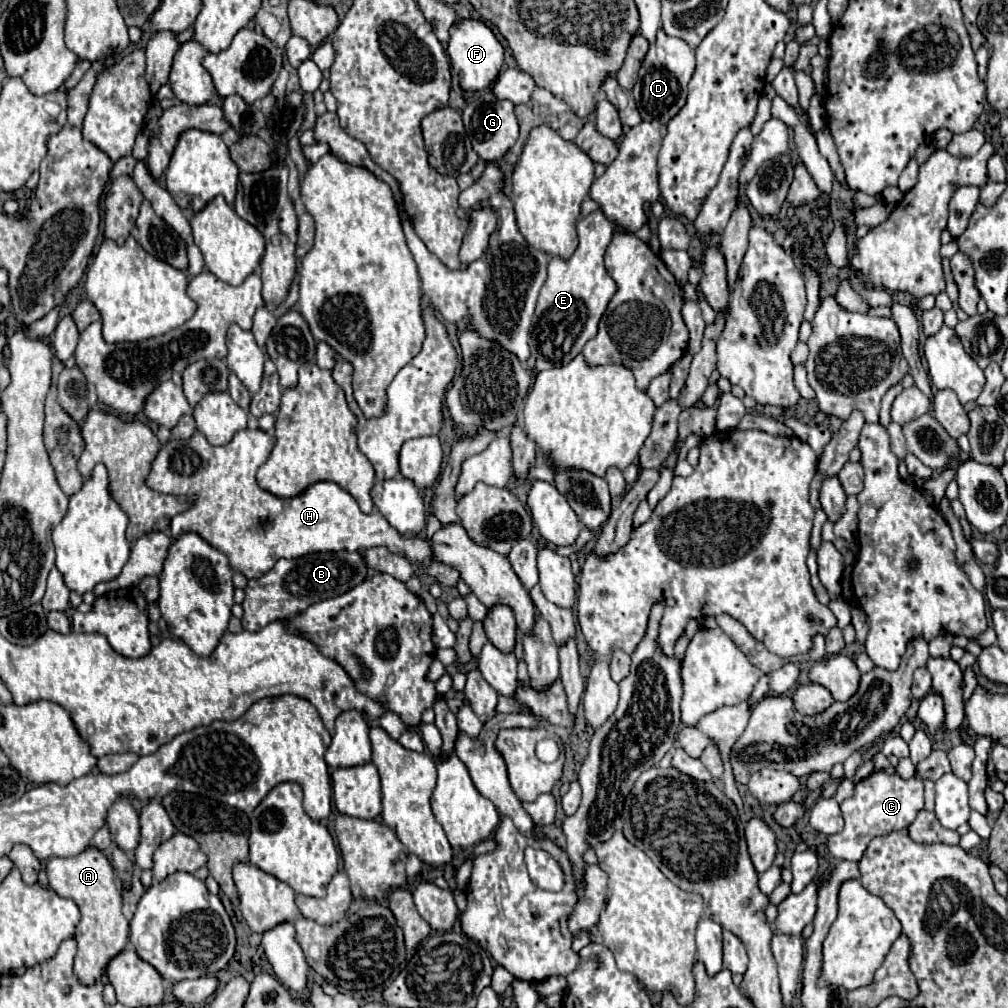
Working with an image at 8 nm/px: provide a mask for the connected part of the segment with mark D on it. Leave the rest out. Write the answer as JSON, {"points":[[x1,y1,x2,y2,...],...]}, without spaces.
{"points":[[663,30,657,34,657,42,649,46,649,52,641,64,633,98,643,120,657,120,667,124,687,102,687,84,695,72,695,52,681,38,669,38]]}

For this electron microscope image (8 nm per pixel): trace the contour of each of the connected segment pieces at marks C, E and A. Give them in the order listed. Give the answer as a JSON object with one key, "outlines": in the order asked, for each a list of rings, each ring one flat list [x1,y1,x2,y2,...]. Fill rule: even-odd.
{"outlines":[[[873,772,869,778,857,782,853,796,841,804,845,828,829,836,829,852,839,860,859,860,875,836,907,828,919,810,923,810,923,778,913,776,903,780,899,774]],[[593,212,577,222,579,246,569,260,553,258,549,262,549,276,539,292,535,316,531,322,531,356,537,360,537,372,569,364,597,334,597,324,613,298,617,286,603,266,603,254,613,238,613,222,603,212]],[[87,848,79,856,73,858,51,858,47,864,49,886,55,894,63,898,71,898,81,912,81,922,75,930,75,940,79,944,79,952,75,956,73,974,85,986,95,984,105,974,107,962,125,948,129,936,129,922,123,916,123,896,115,884,113,868,109,866,103,852,95,848]]]}

